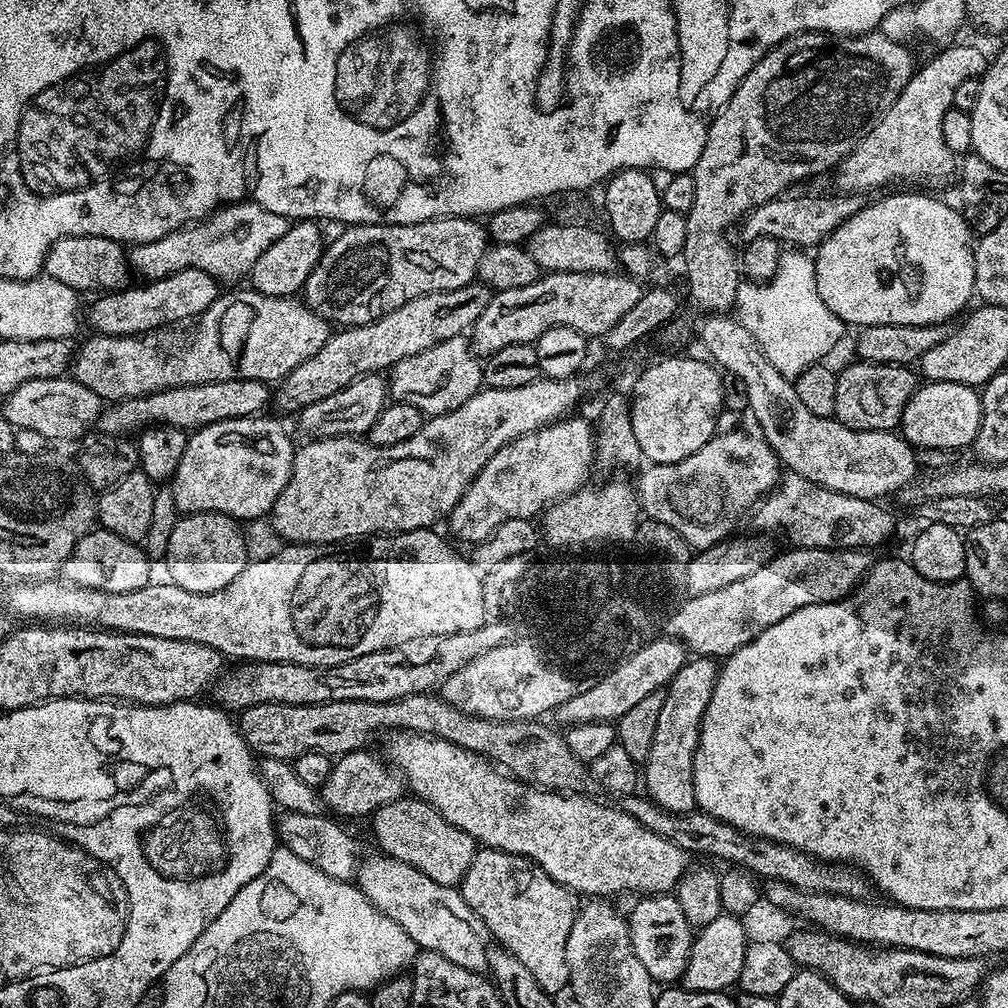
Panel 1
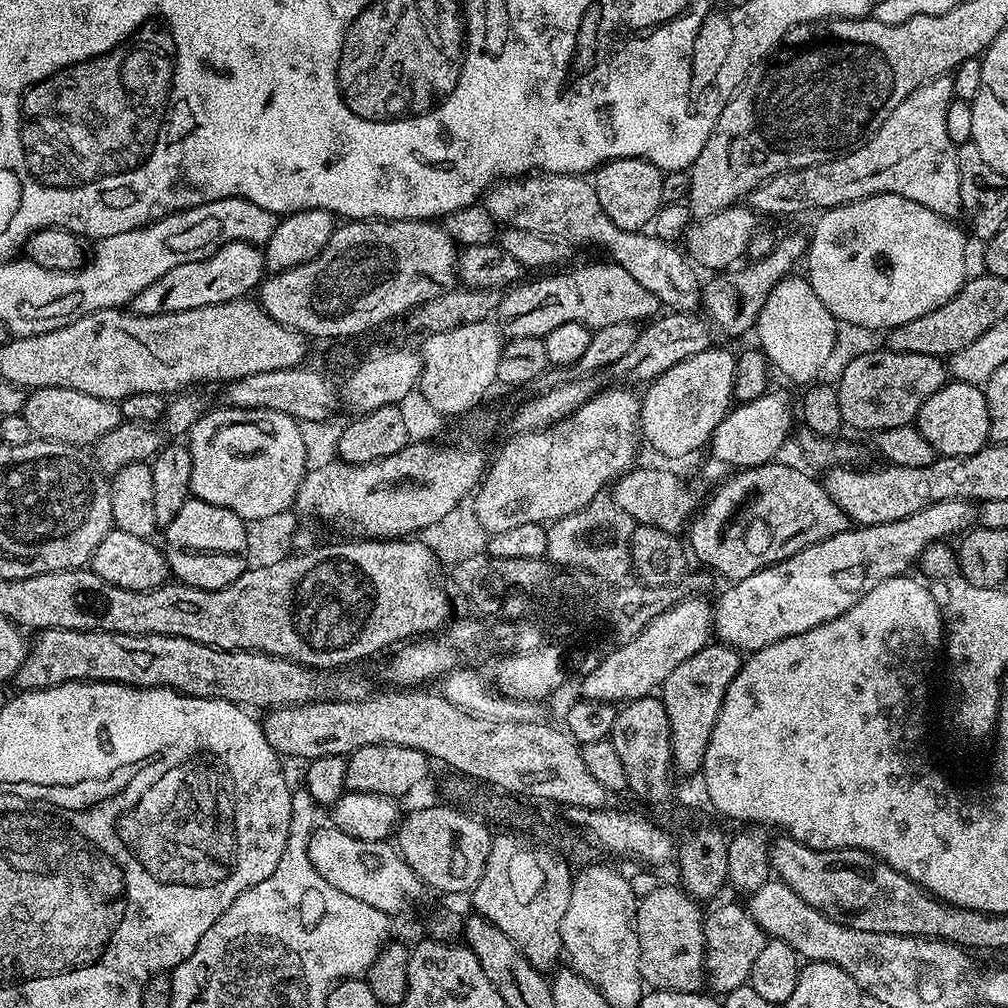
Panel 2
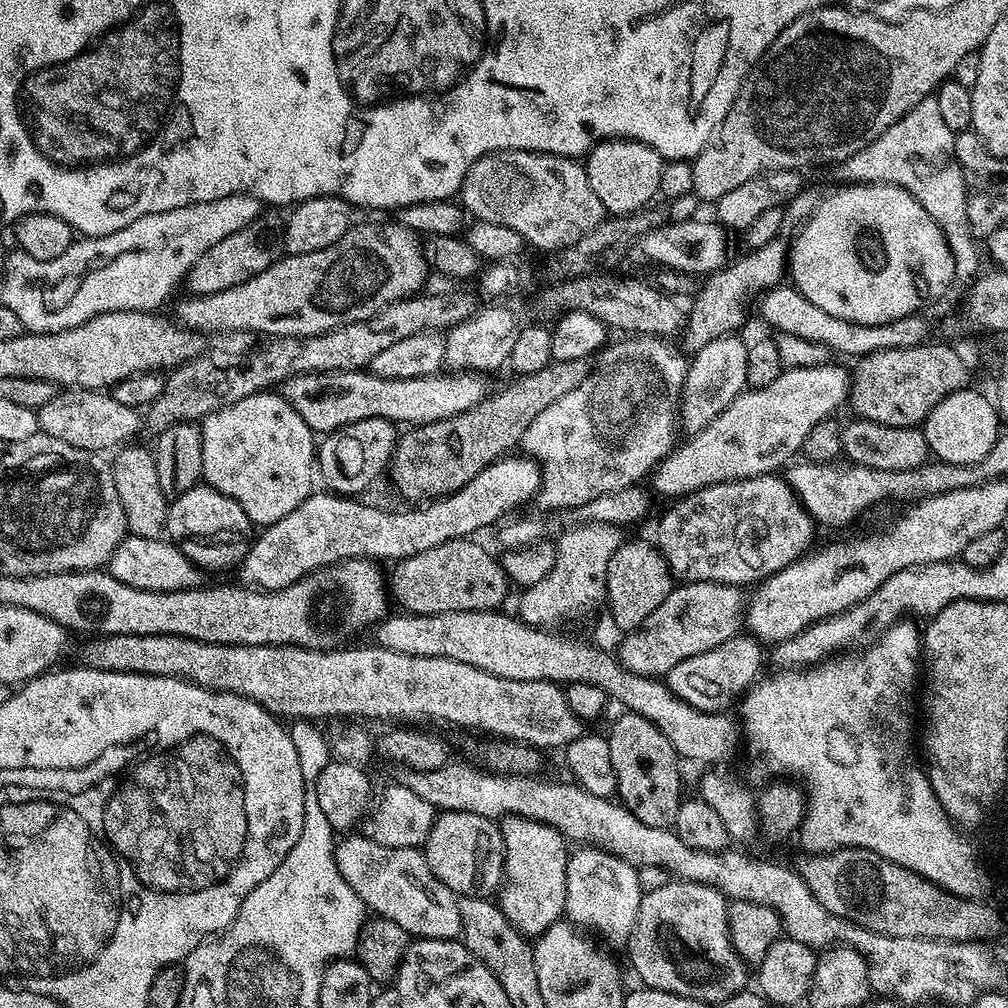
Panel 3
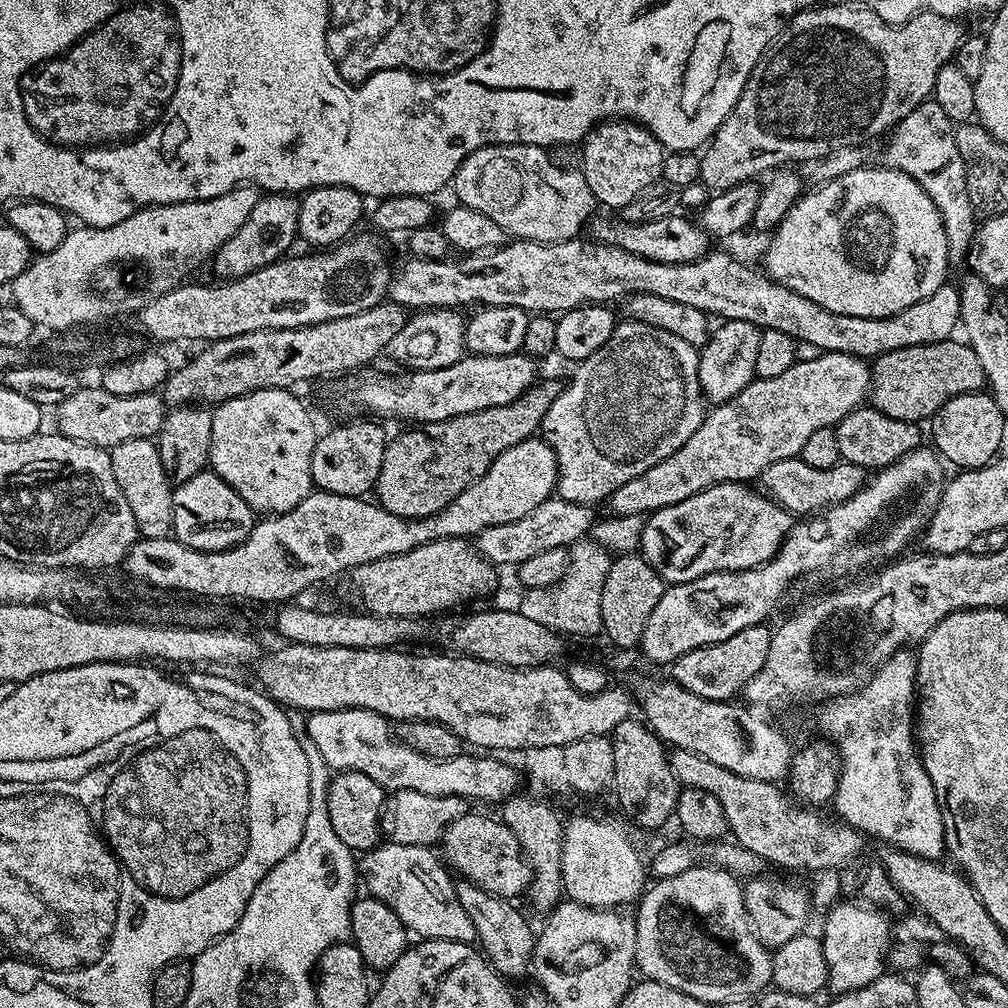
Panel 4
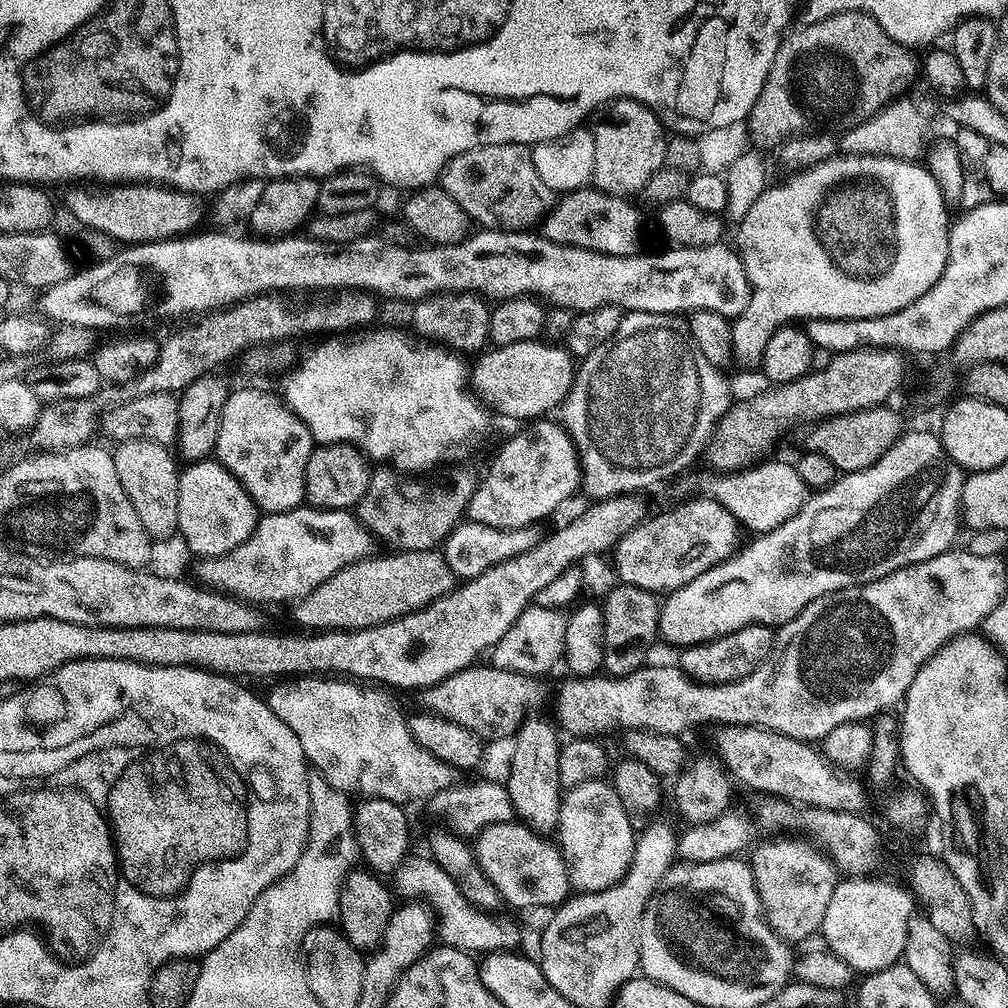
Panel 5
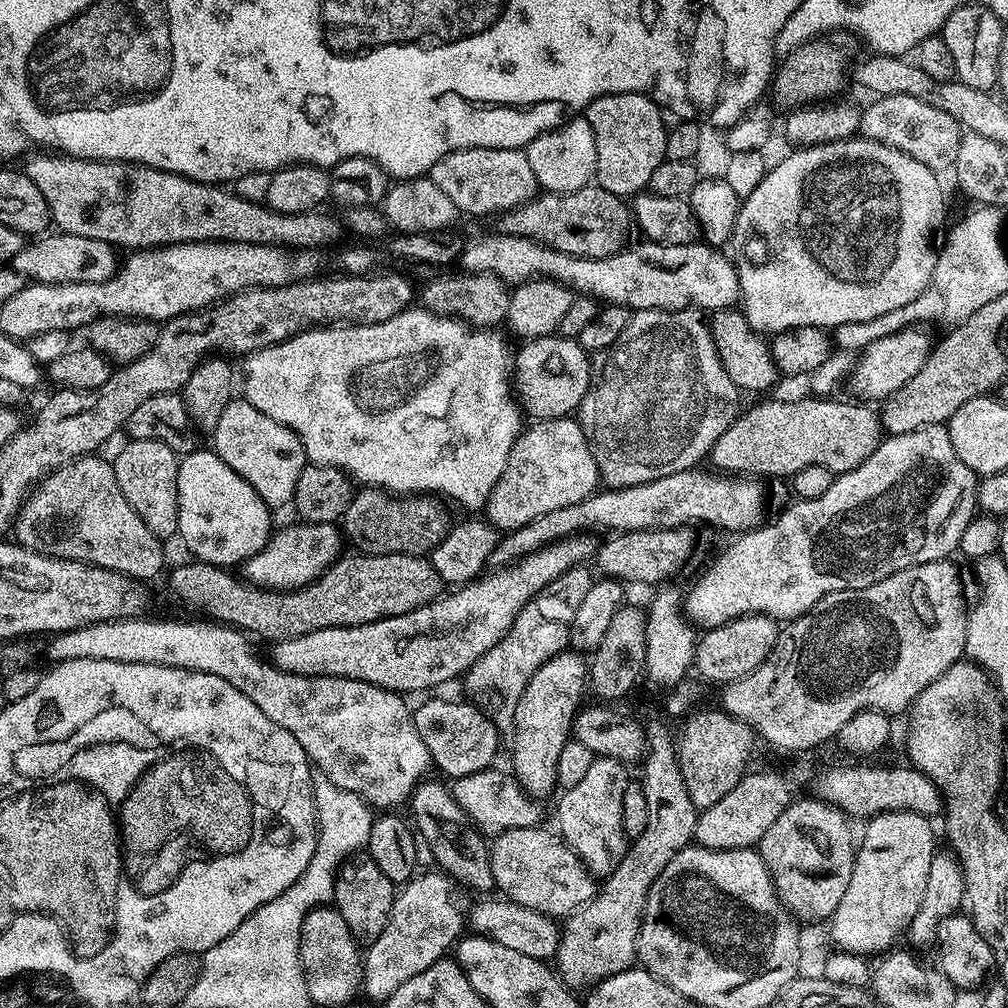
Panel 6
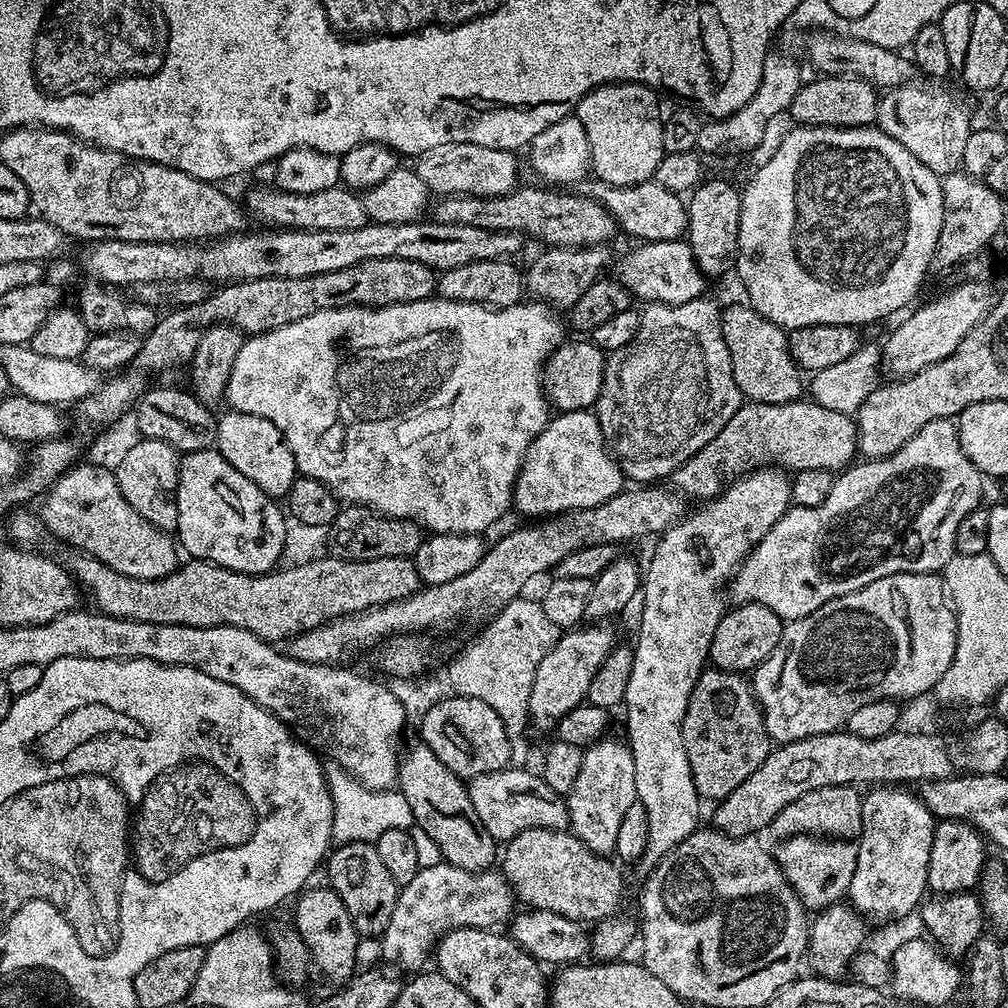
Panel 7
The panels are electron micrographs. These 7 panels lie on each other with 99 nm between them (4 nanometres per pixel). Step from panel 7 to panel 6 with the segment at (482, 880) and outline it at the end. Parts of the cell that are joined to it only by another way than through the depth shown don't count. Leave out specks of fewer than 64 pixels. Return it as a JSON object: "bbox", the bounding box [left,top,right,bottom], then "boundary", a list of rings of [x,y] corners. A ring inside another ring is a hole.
{"bbox":[362,870,462,1006],"boundary":[[[424,870],[413,875],[412,879],[397,891],[396,901],[390,910],[390,918],[386,918],[386,930],[382,930],[382,934],[378,934],[378,938],[371,941],[363,953],[364,986],[362,992],[365,997],[368,995],[376,1006],[383,1005],[384,1001],[390,998],[390,994],[394,994],[394,990],[402,986],[402,982],[414,978],[414,974],[422,974],[426,966],[434,966],[434,962],[445,959],[453,945],[461,939],[462,912],[456,909],[456,904],[452,901],[451,887],[453,888],[453,885],[443,872]]]}

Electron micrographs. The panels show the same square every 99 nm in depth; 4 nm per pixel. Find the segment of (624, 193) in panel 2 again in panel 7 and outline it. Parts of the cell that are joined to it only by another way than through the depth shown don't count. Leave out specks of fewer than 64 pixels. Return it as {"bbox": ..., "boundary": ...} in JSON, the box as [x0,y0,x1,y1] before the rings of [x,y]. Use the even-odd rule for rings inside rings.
{"bbox":[574,84,666,186],"boundary":[[[603,84],[601,88],[593,88],[591,92],[588,92],[576,103],[574,115],[578,121],[582,122],[582,127],[586,130],[586,142],[589,143],[589,158],[591,160],[590,172],[595,179],[614,186],[634,186],[655,177],[658,170],[658,162],[662,162],[662,158],[666,155],[662,146],[662,120],[659,115],[656,117],[656,112],[652,109],[656,104],[656,96],[657,93],[645,86],[645,84]]]}

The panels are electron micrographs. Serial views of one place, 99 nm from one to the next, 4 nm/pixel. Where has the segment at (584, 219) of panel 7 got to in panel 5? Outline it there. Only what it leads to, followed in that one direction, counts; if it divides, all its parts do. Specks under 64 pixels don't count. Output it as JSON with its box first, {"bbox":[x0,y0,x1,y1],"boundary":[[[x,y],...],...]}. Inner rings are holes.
{"bbox":[542,186,644,256],"boundary":[[[595,186],[577,188],[561,195],[542,221],[542,234],[550,242],[594,250],[611,256],[635,256],[644,244],[641,209],[631,199],[602,192]]]}

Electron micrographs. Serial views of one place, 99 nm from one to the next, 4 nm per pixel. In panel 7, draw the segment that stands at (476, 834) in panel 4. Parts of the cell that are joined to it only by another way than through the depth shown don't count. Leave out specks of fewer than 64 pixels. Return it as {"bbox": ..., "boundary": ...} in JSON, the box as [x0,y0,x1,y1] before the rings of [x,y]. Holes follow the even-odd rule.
{"bbox":[502,828,624,922],"boundary":[[[535,828],[522,830],[502,848],[502,874],[521,905],[550,910],[571,920],[599,922],[621,911],[624,880],[617,865],[603,855],[591,852],[568,830]]]}

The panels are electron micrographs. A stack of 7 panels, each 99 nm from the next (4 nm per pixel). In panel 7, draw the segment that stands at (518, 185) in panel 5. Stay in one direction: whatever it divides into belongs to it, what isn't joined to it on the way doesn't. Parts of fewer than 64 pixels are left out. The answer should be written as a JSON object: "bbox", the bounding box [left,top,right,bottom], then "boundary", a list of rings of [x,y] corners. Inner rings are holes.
{"bbox":[414,142,517,197],"boundary":[[[450,142],[446,146],[434,146],[434,150],[426,150],[415,157],[414,167],[418,178],[426,182],[429,193],[437,197],[446,196],[501,196],[517,187],[516,160],[509,150],[498,150],[490,146],[474,146],[466,142]]]}

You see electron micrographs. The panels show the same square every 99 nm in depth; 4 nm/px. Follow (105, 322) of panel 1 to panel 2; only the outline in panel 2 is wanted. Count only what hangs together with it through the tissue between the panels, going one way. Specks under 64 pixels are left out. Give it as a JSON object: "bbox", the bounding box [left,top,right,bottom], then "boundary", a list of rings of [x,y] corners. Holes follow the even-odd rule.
{"bbox":[130,242,265,316],"boundary":[[[230,242],[223,244],[216,252],[211,252],[203,260],[182,262],[182,266],[174,266],[174,270],[162,274],[158,282],[150,282],[146,290],[139,292],[132,299],[130,308],[137,316],[198,310],[198,306],[214,306],[255,293],[265,276],[263,247],[250,242]]]}

